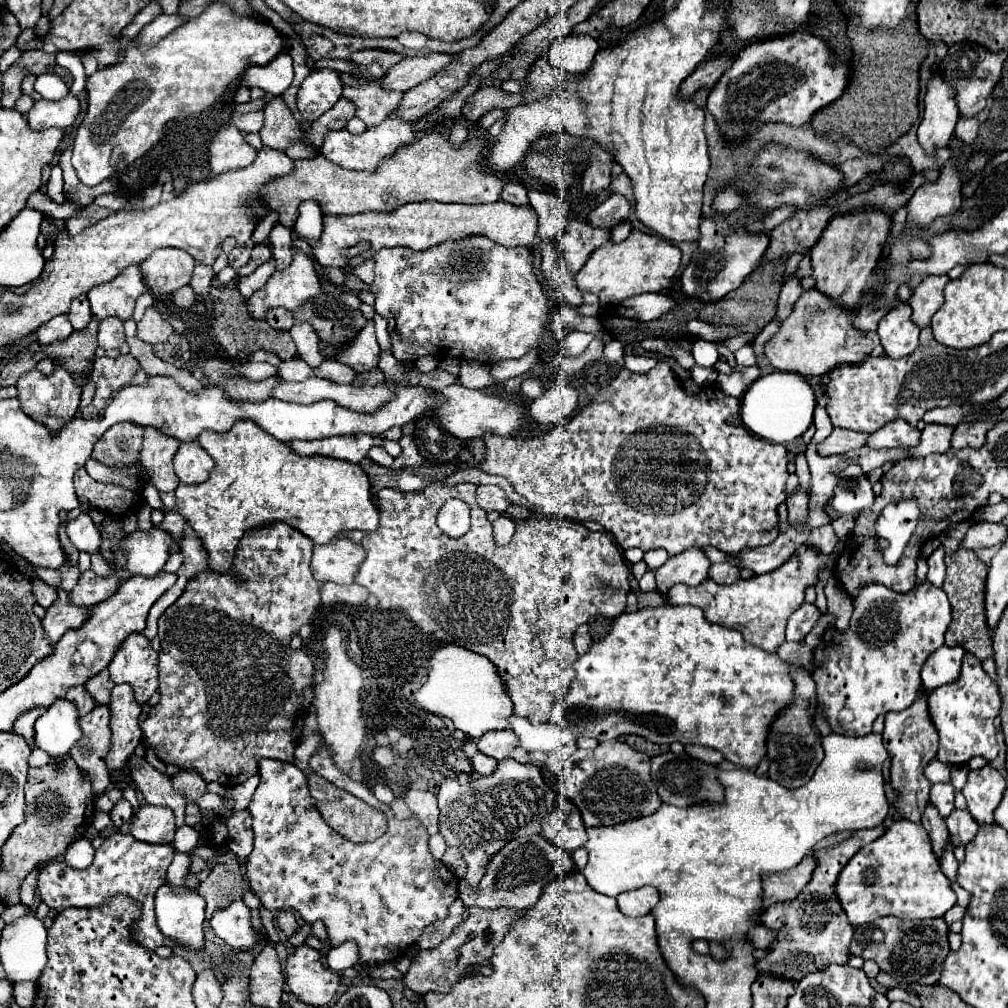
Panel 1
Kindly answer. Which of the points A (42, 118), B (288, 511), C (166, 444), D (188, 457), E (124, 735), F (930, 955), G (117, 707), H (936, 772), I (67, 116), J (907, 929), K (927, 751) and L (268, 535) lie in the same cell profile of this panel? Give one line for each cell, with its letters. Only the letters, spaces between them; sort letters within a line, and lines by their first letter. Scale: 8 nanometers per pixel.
A I
B
C
D
E G
F J
H
K
L

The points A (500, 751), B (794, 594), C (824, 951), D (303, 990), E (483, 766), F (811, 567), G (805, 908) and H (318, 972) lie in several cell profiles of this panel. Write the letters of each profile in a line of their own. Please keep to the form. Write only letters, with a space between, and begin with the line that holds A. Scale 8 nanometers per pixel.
A
B F
C G
D H
E

